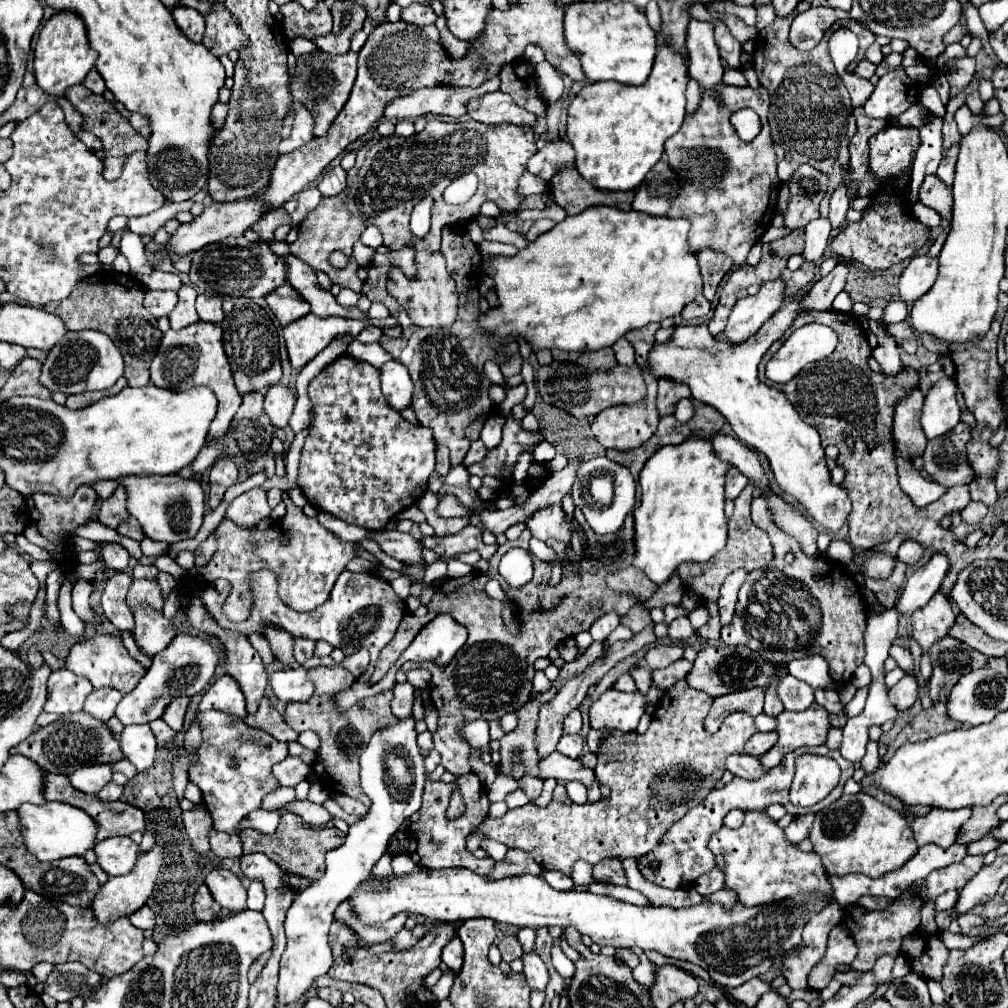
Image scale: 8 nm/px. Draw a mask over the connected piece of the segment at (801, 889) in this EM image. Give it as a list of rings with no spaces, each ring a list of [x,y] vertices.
[[[748,811],[742,827],[722,827],[710,837],[710,851],[716,855],[716,865],[724,873],[726,889],[734,891],[744,905],[764,905],[794,897],[794,893],[826,893],[832,895],[820,855],[804,853],[790,843],[784,829],[776,825],[764,811]]]

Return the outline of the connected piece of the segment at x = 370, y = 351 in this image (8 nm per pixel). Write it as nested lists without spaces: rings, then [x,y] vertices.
[[[356,339],[348,345],[348,355],[352,355],[358,361],[366,361],[366,363],[370,363],[374,367],[382,367],[384,363],[392,361],[392,355],[386,353],[378,343],[364,345],[364,343],[356,341]]]

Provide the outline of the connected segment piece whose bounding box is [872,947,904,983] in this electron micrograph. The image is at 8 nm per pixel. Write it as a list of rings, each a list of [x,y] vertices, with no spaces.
[[[900,947],[898,949],[898,953],[896,955],[882,955],[878,961],[876,961],[876,965],[874,965],[874,969],[872,969],[872,973],[884,983],[890,975],[892,975],[892,967],[894,967],[894,959],[898,957],[898,955],[902,955],[904,953],[904,949]]]

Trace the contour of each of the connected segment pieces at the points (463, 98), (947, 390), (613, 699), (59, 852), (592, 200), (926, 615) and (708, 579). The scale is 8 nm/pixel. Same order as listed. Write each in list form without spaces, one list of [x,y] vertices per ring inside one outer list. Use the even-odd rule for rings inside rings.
[[[498,77],[486,81],[478,89],[420,89],[408,97],[394,99],[388,107],[384,117],[386,119],[414,119],[420,115],[450,115],[460,119],[466,111],[466,103],[472,97],[482,97],[486,93],[498,91]]]
[[[942,377],[930,391],[922,407],[922,431],[926,439],[936,439],[960,421],[960,407],[956,401],[956,377]]]
[[[652,685],[644,695],[640,691],[624,693],[608,689],[600,699],[590,705],[590,725],[592,729],[618,729],[618,731],[636,731],[638,721],[644,713],[646,701],[656,703],[662,697],[662,689]]]
[[[46,803],[46,805],[22,805],[20,811],[20,823],[22,823],[22,837],[26,843],[26,849],[36,855],[38,861],[56,861],[64,857],[82,857],[88,849],[96,845],[96,831],[98,823],[88,817],[88,813],[80,811],[78,807],[66,805],[66,803]]]
[[[574,165],[562,167],[548,183],[556,205],[564,207],[568,215],[578,215],[592,205],[632,207],[634,191],[606,191],[584,181]]]
[[[940,591],[920,609],[912,613],[912,637],[922,647],[922,661],[920,661],[920,675],[922,679],[930,679],[932,665],[926,649],[948,635],[948,629],[954,625],[956,613],[952,611],[952,603]]]
[[[748,485],[740,493],[738,501],[734,501],[734,515],[732,515],[732,519],[728,523],[728,541],[726,541],[726,547],[720,549],[714,557],[710,557],[710,561],[684,561],[678,567],[678,573],[680,573],[682,581],[684,581],[684,585],[690,587],[694,593],[698,593],[702,601],[708,601],[708,599],[714,599],[716,601],[724,579],[732,571],[736,571],[736,569],[754,571],[754,569],[766,567],[772,561],[772,545],[770,545],[768,535],[762,529],[758,529],[752,523],[752,519],[750,519],[752,493],[754,493],[754,485]]]

